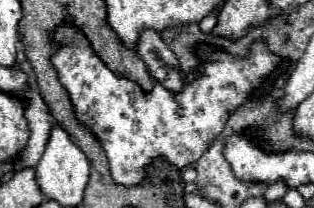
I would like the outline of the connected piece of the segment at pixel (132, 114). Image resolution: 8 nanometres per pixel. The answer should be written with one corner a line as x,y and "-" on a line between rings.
70,17
56,27
50,39
56,43
56,53
50,57
52,67
70,95
78,121
100,141
110,163
112,179
126,187
142,185
146,181
146,165
158,157
166,159
176,169
196,163
222,133
232,111
246,103
248,95
282,59
270,53
264,41
254,41
248,57
230,55
214,45
198,43
194,53
200,59
200,65
192,81
186,81
186,73
182,73
182,91
174,93
164,85
154,83
154,89
146,93
136,81
120,77
108,69
86,35
70,23

